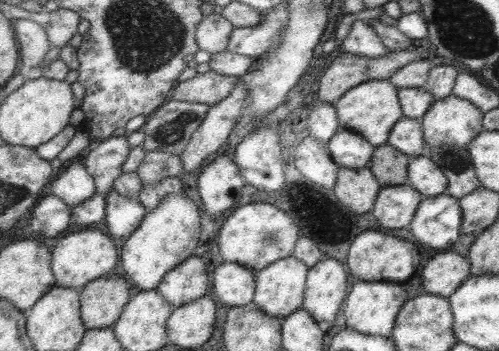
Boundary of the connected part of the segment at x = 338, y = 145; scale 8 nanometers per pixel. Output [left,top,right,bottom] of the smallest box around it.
[327,127,375,168]

